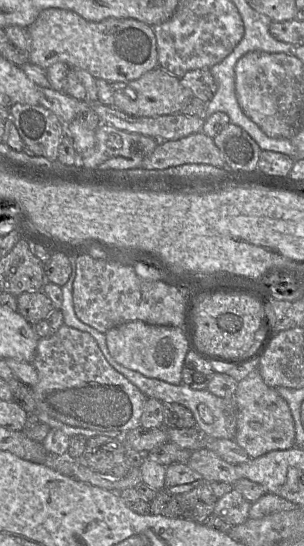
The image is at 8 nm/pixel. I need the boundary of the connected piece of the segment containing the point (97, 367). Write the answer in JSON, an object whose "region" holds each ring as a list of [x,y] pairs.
{"region":[[[63,324],[53,335],[39,339],[36,355],[31,363],[37,370],[38,382],[31,387],[36,409],[30,414],[45,413],[69,426],[122,434],[140,426],[143,407],[148,397],[107,362],[89,333]]]}

